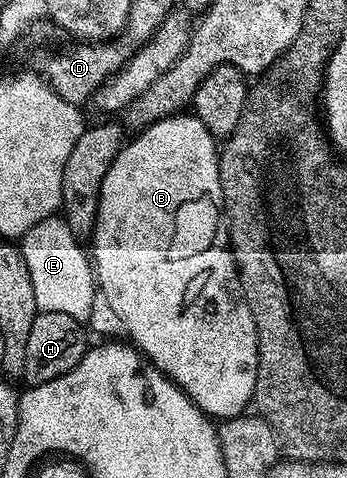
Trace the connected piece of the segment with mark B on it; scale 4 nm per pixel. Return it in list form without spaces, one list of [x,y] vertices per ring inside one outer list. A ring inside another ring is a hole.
[[[192,113],[168,115],[134,135],[107,169],[97,195],[91,264],[100,298],[105,298],[114,317],[129,330],[132,346],[173,380],[200,411],[217,421],[233,419],[246,414],[253,402],[257,330],[241,294],[229,236],[223,230],[218,144],[213,144],[213,134]]]

